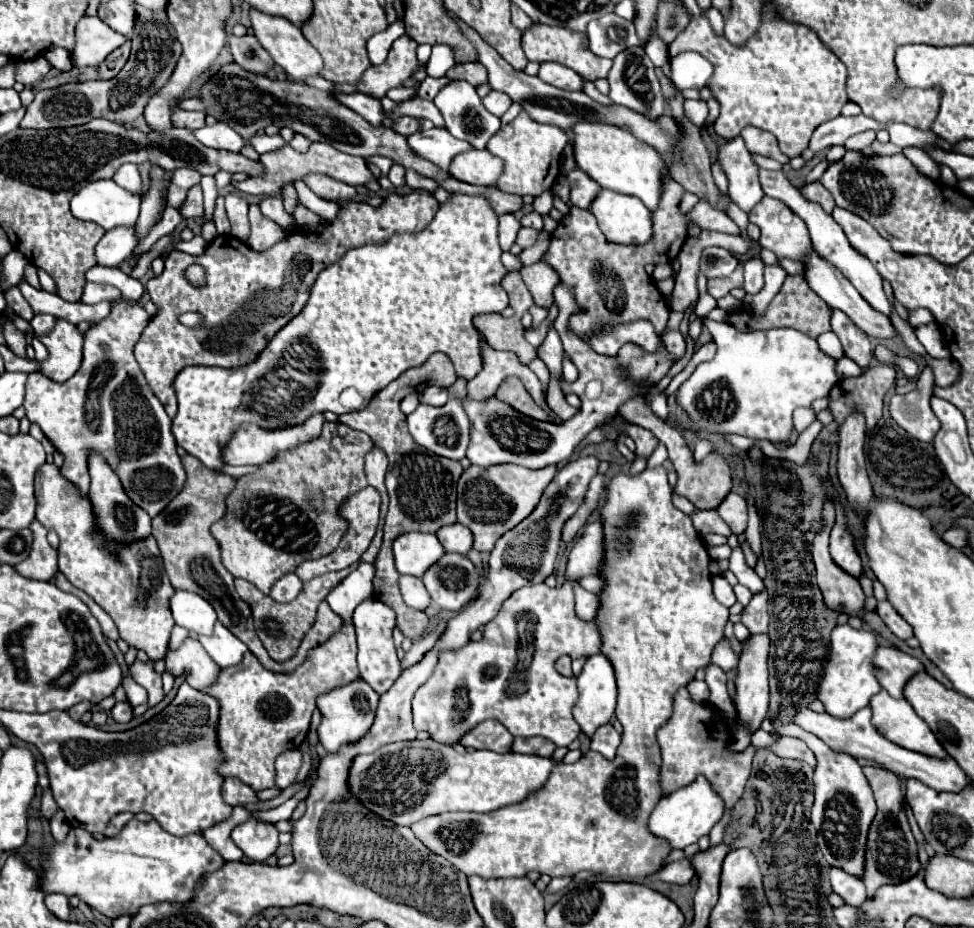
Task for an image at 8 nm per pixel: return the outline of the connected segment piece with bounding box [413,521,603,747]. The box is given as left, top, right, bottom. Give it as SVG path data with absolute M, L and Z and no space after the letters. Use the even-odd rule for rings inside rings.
M595 521L575 541L567 563L567 579L559 589L549 589L545 583L521 587L503 603L495 619L483 627L481 641L467 643L457 651L439 651L433 675L413 697L415 729L431 733L439 743L453 745L477 723L499 719L503 725L509 725L513 737L539 735L557 747L569 747L581 733L571 715L573 701L577 701L577 685L575 679L567 679L555 671L555 661L561 655L577 659L599 653L601 637L597 625L593 621L579 621L575 615L571 579L579 581L581 575L599 575L601 565L601 521ZM519 631L525 631L525 635L519 637ZM449 721L453 721L451 741Z

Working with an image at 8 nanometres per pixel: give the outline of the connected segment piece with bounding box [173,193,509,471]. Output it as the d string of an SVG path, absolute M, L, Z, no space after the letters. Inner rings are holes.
M451 193L449 199L445 203L439 203L439 209L433 217L433 221L419 233L399 233L393 235L391 239L383 241L383 243L373 243L373 245L361 245L361 247L353 247L349 249L339 261L327 265L315 279L315 285L311 289L311 297L305 305L305 309L293 319L289 321L279 333L277 337L273 337L273 341L269 341L267 349L251 363L239 369L221 369L221 367L187 367L183 369L177 379L175 379L175 391L177 391L177 399L179 399L179 411L173 417L173 435L177 439L177 445L181 445L189 455L197 457L199 461L203 461L203 465L207 465L209 469L221 469L223 461L221 461L221 445L225 445L225 441L229 441L229 437L233 435L233 429L241 423L257 423L261 427L267 429L281 429L281 427L289 427L289 425L299 425L301 421L305 421L309 415L321 411L333 411L333 413L351 413L351 411L363 411L367 407L367 403L381 391L385 389L391 381L395 381L401 373L405 373L411 367L419 367L423 365L429 355L433 353L445 353L457 373L457 379L465 379L471 381L483 367L483 355L481 355L481 331L473 325L473 317L481 315L481 313L501 313L507 305L507 293L501 287L501 279L509 273L505 269L505 265L501 263L501 247L497 241L497 215L493 211L493 207L489 205L489 201L483 195L461 195L461 193Z

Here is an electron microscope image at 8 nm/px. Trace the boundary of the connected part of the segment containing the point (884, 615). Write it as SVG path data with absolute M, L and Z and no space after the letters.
M879 601L877 603L877 615L883 619L883 623L893 631L893 635L897 635L899 639L907 641L909 637L913 637L913 629L907 625L907 621L891 607L889 601Z

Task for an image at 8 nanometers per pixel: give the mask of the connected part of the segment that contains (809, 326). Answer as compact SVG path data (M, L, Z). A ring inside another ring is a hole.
M787 275L781 291L773 297L773 301L769 303L769 307L765 309L765 313L755 315L745 305L741 305L741 307L737 307L735 311L731 311L727 315L725 323L733 325L739 331L757 331L757 329L771 329L771 327L791 327L791 329L797 329L797 331L805 333L807 337L817 339L821 333L831 331L829 319L831 319L831 307L825 305L825 301L821 301L809 289L809 285L803 279L803 275Z

